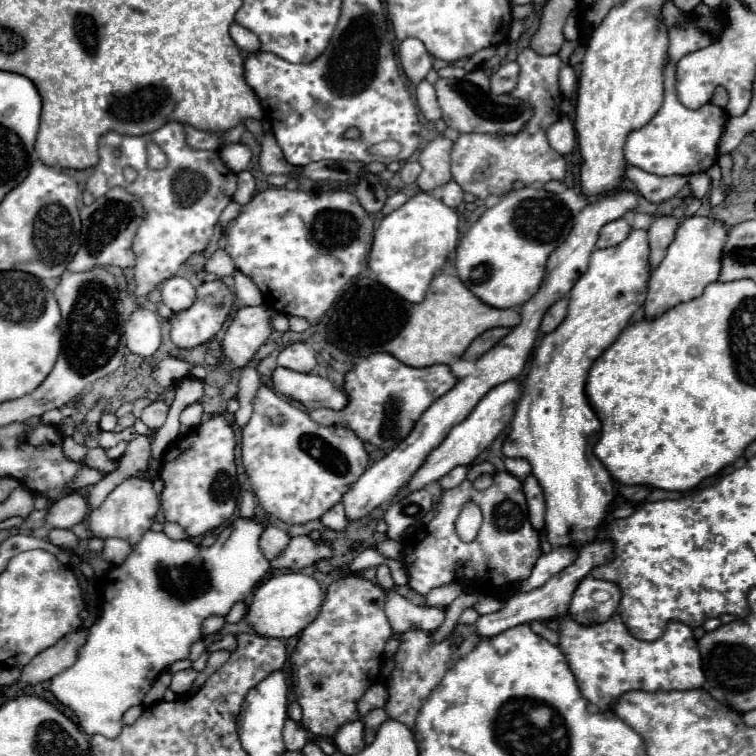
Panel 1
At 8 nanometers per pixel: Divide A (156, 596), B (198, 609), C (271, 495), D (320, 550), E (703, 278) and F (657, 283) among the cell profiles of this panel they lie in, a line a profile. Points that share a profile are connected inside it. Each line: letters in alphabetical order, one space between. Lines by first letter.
A B
C
D
E F

